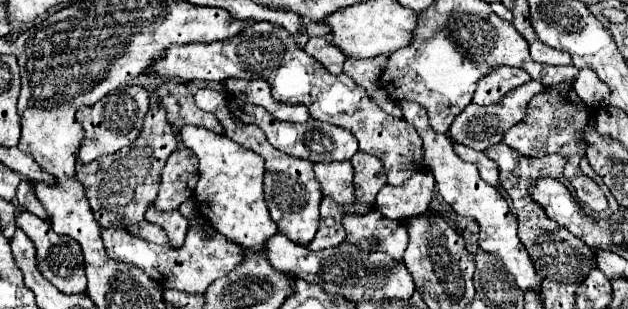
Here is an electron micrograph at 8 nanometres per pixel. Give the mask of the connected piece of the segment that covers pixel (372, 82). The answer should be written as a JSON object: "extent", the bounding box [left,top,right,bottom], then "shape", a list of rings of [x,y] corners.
{"extent":[344,55,402,117],"shape":[[[378,55],[372,59],[346,59],[344,61],[344,73],[354,79],[356,85],[364,87],[368,97],[378,103],[378,107],[394,117],[402,117],[402,109],[398,103],[388,99],[388,95],[380,87],[380,75],[386,67],[386,55]]]}

